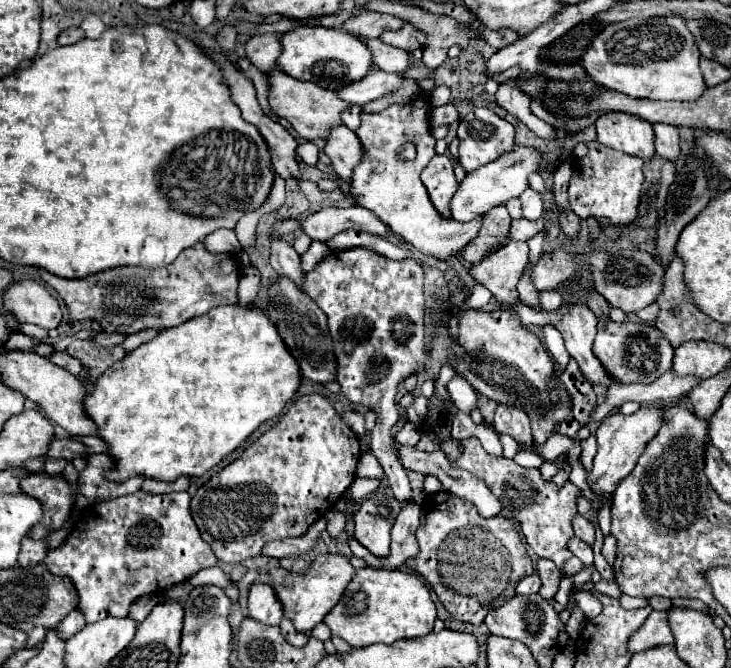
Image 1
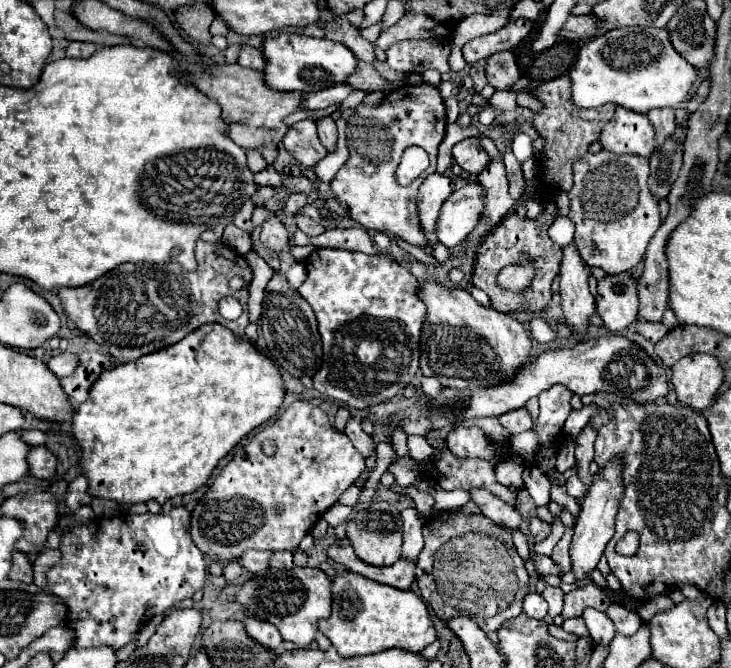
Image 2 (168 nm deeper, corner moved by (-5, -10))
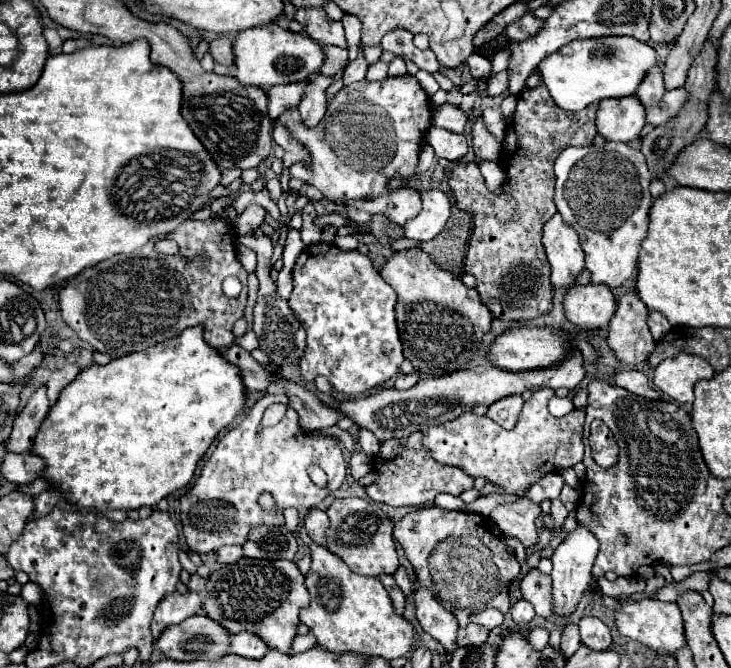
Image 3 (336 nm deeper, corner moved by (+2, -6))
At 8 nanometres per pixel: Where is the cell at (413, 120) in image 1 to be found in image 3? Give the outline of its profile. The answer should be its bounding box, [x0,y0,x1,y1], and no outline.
[279,75,433,199]

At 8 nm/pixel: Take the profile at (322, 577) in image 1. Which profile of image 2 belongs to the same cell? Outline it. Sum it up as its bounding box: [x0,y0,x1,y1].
[234,569,332,647]

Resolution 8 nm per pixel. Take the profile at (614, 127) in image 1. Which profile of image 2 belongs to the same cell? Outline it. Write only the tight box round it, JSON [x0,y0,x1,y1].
[600,107,656,157]

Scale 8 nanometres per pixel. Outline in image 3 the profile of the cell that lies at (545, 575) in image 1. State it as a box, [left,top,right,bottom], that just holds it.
[521,569,553,619]

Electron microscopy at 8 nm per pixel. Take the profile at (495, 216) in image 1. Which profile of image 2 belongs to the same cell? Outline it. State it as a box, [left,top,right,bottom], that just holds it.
[468,159,516,243]

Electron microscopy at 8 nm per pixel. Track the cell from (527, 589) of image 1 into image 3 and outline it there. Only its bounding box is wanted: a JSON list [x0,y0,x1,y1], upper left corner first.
[511,599,535,625]

